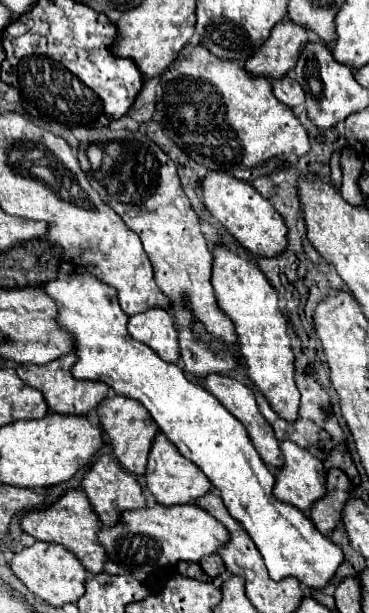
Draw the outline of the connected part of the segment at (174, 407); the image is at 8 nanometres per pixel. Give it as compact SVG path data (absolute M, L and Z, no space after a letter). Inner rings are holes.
M62 262L56 280L46 282L42 286L42 290L58 306L58 316L56 316L58 328L64 330L66 334L70 334L70 338L74 340L74 354L78 356L78 360L72 364L72 376L86 378L86 380L100 380L100 382L108 384L110 388L114 388L116 394L134 398L148 410L148 414L154 418L154 422L166 434L166 438L172 444L176 444L180 454L186 456L188 460L192 460L208 476L208 480L214 484L214 488L220 490L220 496L222 496L228 512L250 534L252 542L260 550L260 554L266 562L266 568L274 580L282 580L286 576L296 576L308 588L320 590L322 586L326 586L330 582L330 578L334 576L336 568L340 566L340 562L344 560L342 550L328 536L320 534L302 510L298 510L296 506L290 506L286 502L280 502L272 496L274 474L268 470L268 466L262 462L262 458L254 450L254 446L246 434L246 428L234 416L230 416L226 412L226 408L208 390L204 390L196 382L190 382L176 364L164 362L152 348L132 340L132 336L126 330L128 314L124 314L118 304L116 288L96 280L88 272L82 272L82 268L78 268L74 264Z

